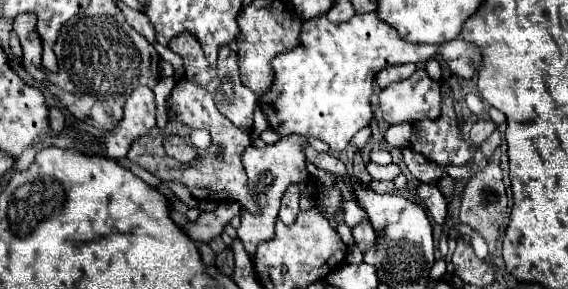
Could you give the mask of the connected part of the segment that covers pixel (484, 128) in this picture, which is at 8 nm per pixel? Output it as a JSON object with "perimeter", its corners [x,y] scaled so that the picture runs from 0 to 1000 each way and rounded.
{"perimeter":[[[857,408],[836,415],[833,436],[829,436],[829,491],[833,491],[836,505],[843,505],[871,443],[875,443],[875,436],[871,436],[864,415],[857,415]]]}

